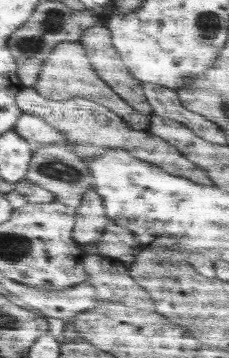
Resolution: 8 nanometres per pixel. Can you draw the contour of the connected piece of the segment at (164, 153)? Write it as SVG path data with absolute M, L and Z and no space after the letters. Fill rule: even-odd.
M34 89L19 91L16 94L16 103L24 113L41 117L52 127L55 127L63 135L63 138L73 145L72 151L80 157L92 157L98 153L101 154L104 150L124 150L133 158L152 161L154 165L162 167L164 171L168 171L172 175L182 175L182 177L198 181L202 185L212 185L208 175L202 173L202 169L194 167L194 163L190 163L186 156L182 157L183 154L174 149L172 145L168 145L166 141L162 141L160 137L154 137L154 135L150 139L150 133L146 133L144 130L136 131L119 115L102 104L94 103L84 97L71 97L66 100L46 99L43 95L36 93Z

